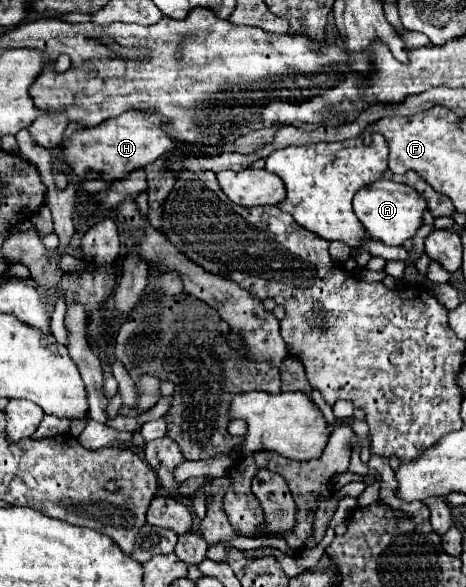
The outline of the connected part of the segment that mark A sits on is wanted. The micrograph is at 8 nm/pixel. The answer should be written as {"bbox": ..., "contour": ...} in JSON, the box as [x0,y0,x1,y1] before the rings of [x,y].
{"bbox":[353,178,429,246],"contour":[[[381,178],[379,182],[365,186],[353,198],[353,210],[359,222],[369,232],[369,236],[389,246],[401,246],[403,242],[411,240],[415,232],[423,226],[423,214],[427,208],[429,208],[427,200],[419,196],[411,186],[395,184],[393,180],[387,178]]]}

